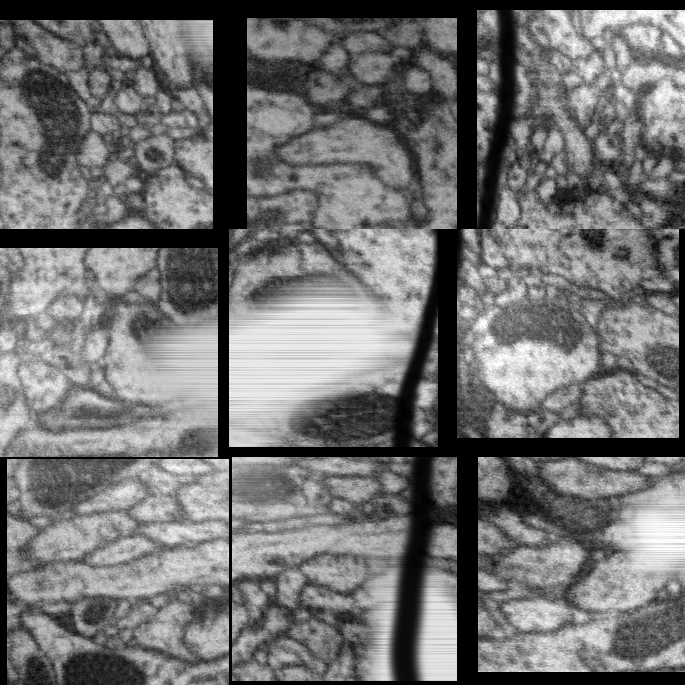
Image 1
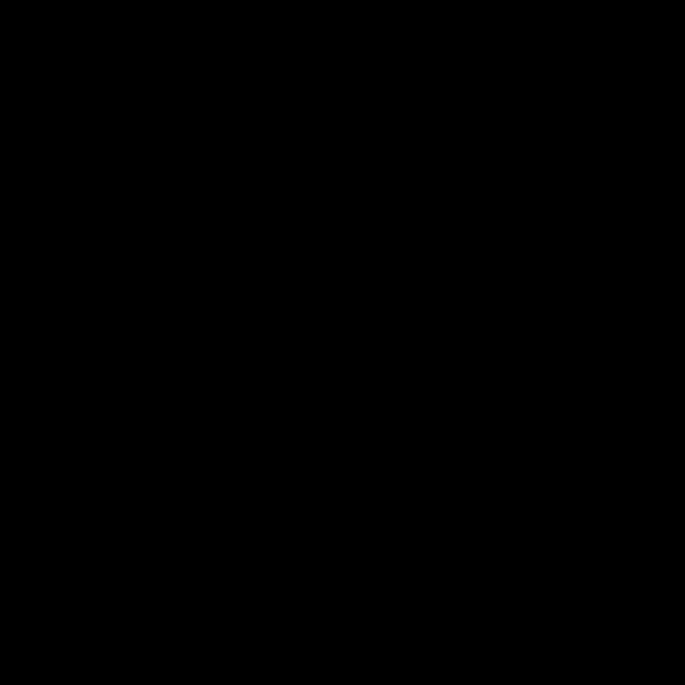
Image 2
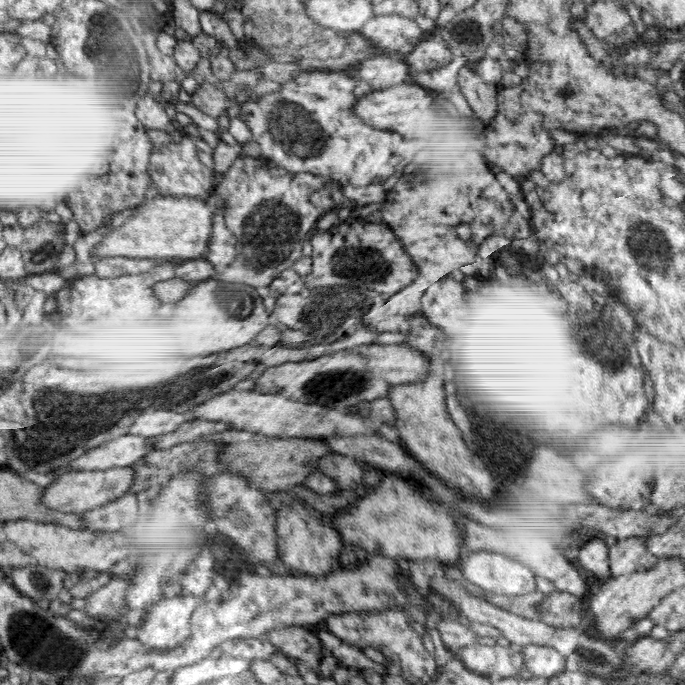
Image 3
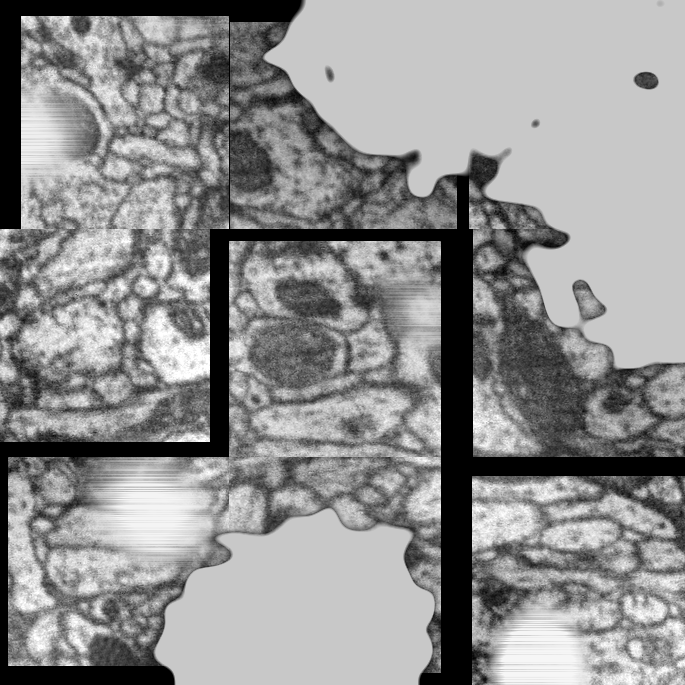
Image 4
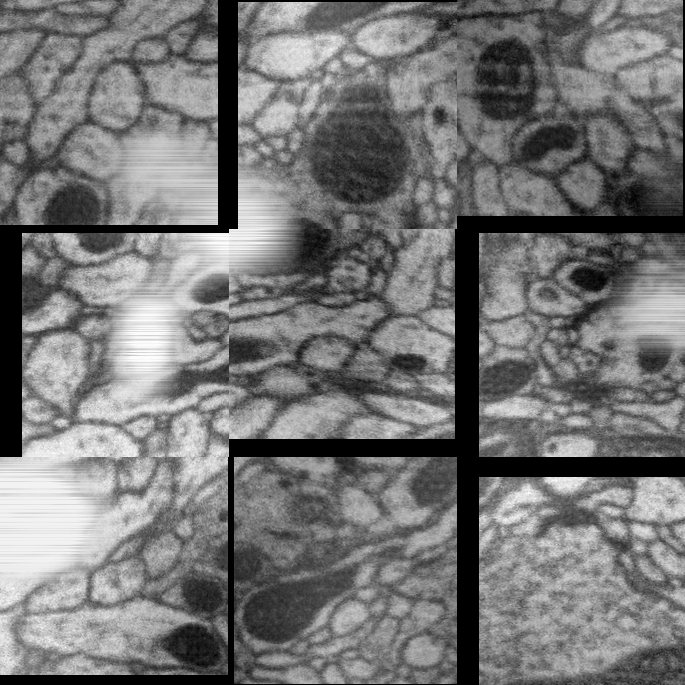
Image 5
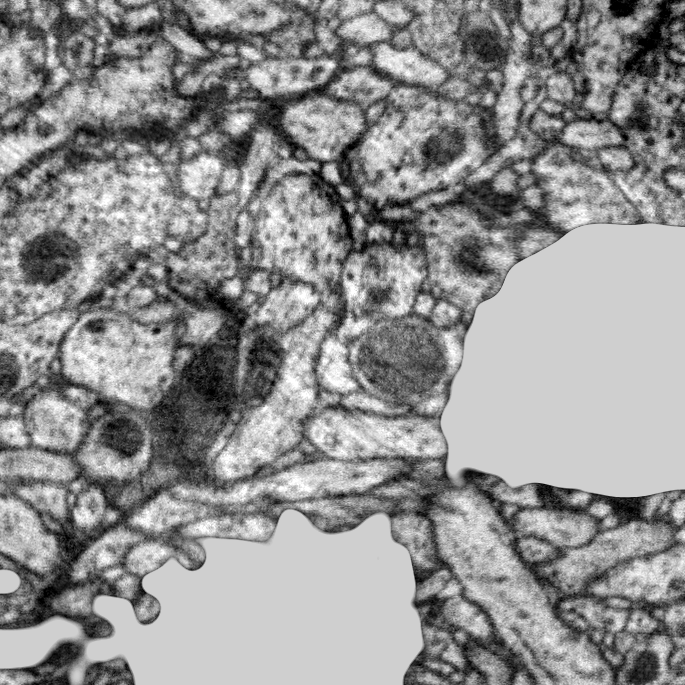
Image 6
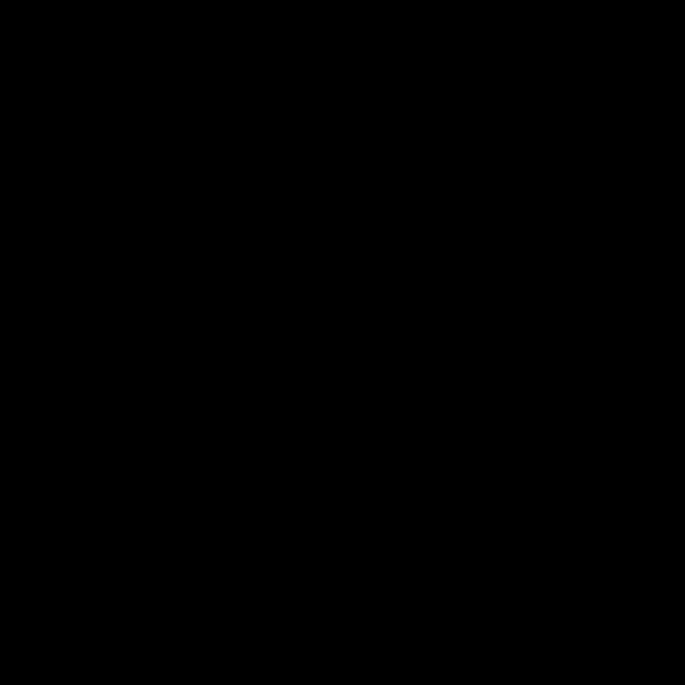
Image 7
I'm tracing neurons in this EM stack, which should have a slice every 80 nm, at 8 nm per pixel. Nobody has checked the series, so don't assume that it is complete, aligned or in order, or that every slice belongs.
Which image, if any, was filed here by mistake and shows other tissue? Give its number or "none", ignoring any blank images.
5

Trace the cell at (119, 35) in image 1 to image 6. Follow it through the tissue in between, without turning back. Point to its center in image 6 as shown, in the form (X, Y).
(537, 12)

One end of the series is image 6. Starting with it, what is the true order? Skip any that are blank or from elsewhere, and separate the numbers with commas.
6, 4, 3, 1

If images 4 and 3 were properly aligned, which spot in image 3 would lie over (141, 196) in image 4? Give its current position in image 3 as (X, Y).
(172, 152)

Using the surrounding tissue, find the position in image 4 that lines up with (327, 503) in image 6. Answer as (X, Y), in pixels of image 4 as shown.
(374, 461)

